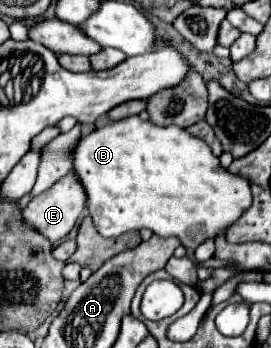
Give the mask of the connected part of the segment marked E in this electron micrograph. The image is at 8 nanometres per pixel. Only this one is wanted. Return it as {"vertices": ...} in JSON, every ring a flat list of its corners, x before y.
{"vertices":[[70,172,70,174,66,174,62,180,58,180,58,184,54,184,52,190,48,190,48,192,32,198,32,200,28,202,28,206,22,210,22,218,24,218,24,222,26,222,30,228,34,228,36,232,40,232,40,234,42,234,44,238,48,238,52,244,58,244,58,242,62,242,62,240,68,236,68,232,74,228,74,224,76,224,78,216,82,214,84,206,86,206,84,188,76,182,74,174]]}

